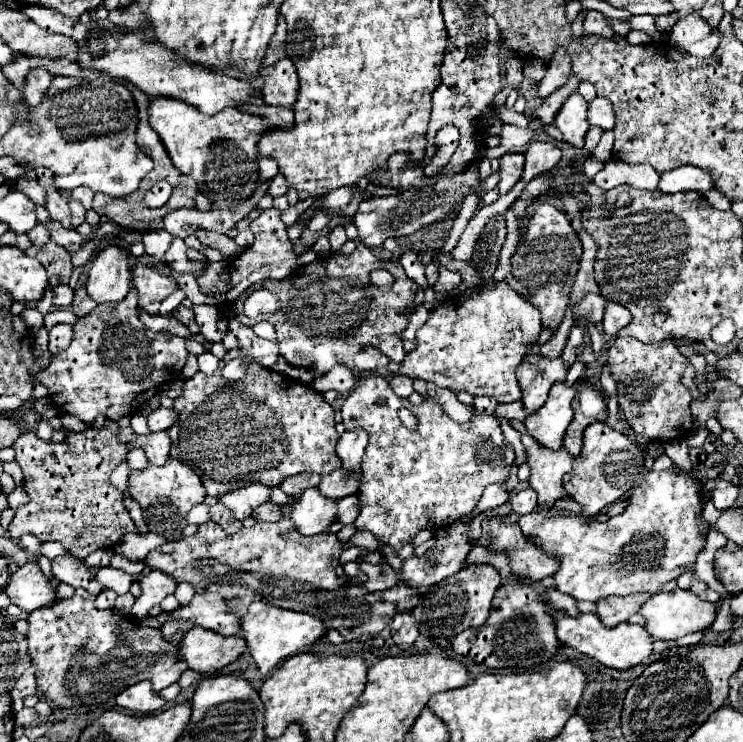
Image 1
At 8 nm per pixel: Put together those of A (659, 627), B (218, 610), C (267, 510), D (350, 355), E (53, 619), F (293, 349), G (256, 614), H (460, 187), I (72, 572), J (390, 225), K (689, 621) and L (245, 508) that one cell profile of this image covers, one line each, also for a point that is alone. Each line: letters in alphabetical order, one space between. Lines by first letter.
A K
B
C
D F
E
G
H J
I
L

